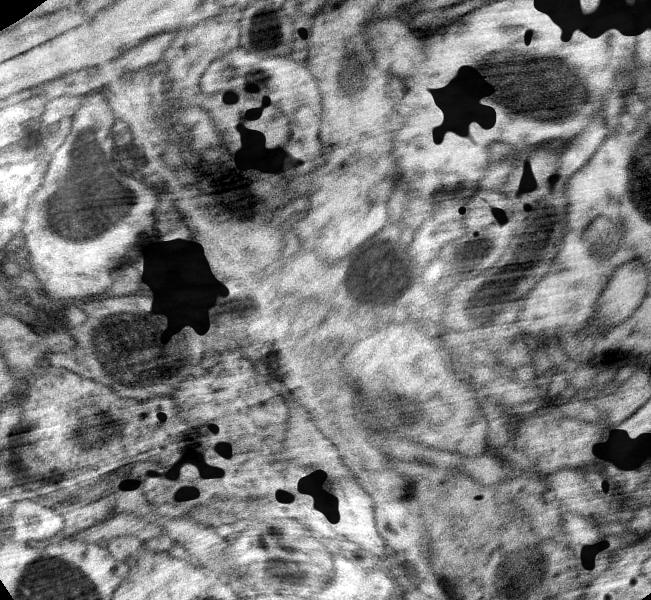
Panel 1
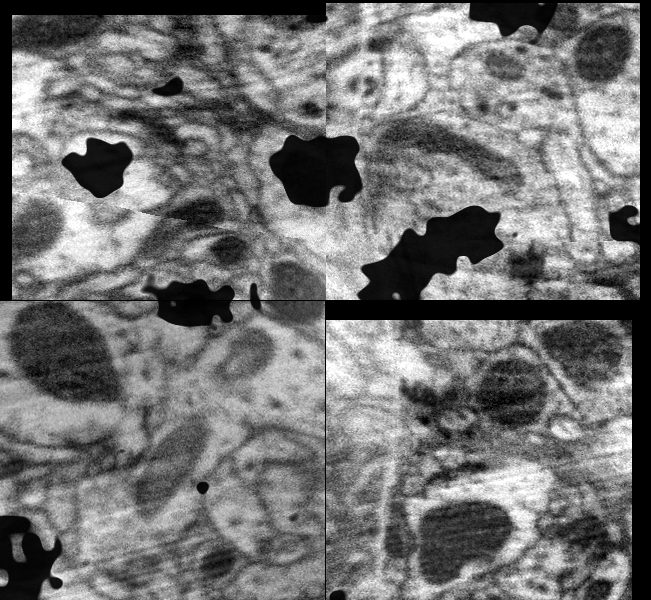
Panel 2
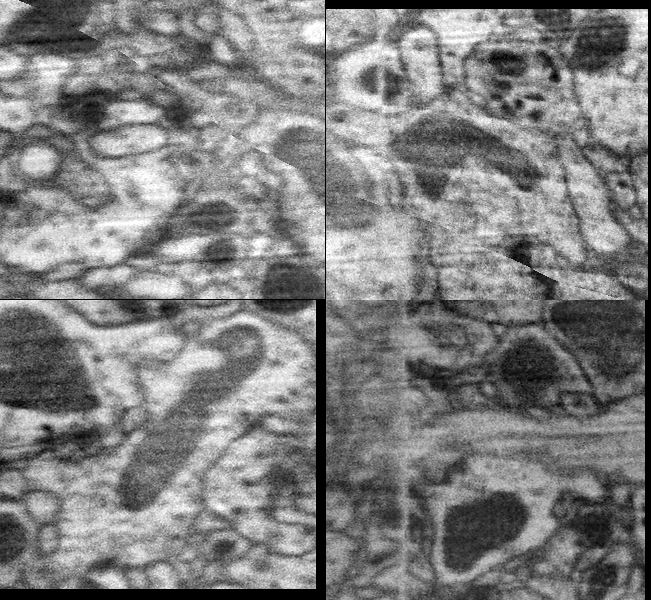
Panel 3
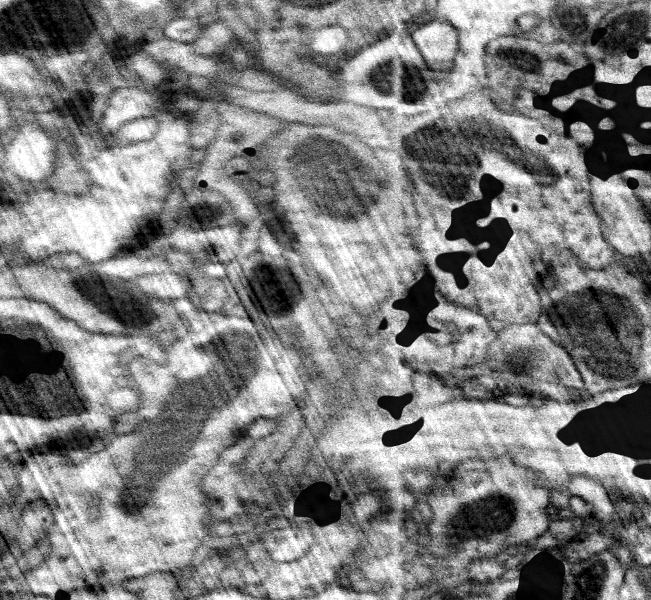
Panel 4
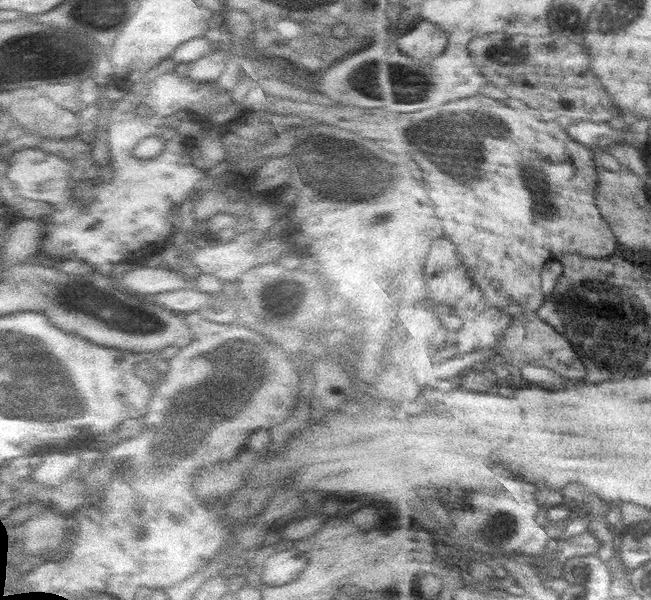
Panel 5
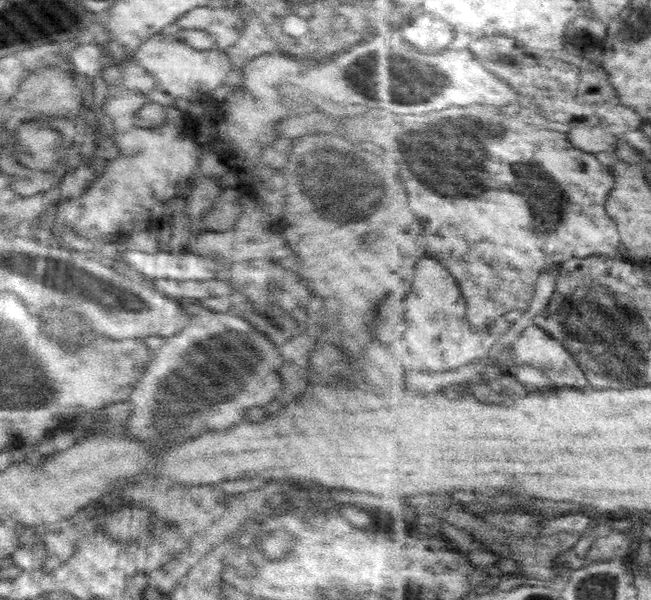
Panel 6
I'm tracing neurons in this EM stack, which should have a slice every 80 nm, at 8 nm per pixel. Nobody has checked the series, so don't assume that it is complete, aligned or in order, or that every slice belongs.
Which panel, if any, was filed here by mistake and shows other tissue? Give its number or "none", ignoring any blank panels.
none

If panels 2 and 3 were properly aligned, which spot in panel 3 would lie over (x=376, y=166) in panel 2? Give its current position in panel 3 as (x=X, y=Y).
(x=406, y=166)

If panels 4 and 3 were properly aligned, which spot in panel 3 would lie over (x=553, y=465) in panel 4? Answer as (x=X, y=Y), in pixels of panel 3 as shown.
(x=560, y=471)

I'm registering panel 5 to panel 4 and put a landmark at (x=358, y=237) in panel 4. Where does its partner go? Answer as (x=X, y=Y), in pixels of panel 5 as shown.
(x=371, y=210)

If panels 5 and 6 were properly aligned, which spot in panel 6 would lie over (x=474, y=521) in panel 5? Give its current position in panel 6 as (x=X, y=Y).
(x=474, y=520)

